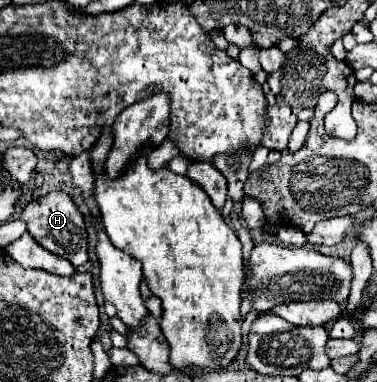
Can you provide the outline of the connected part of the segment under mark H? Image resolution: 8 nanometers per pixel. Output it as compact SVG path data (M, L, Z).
M52 191L36 201L30 201L24 207L24 213L20 217L28 225L28 233L50 253L56 253L64 259L68 259L74 267L84 265L88 261L88 235L84 217L80 215L78 207L64 191Z

